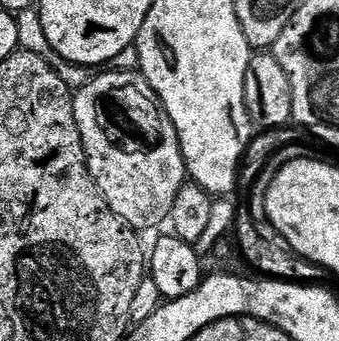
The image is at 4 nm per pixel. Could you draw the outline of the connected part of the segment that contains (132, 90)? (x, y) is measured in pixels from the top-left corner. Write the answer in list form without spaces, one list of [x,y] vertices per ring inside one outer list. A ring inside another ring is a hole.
[[[106,70],[93,75],[88,84],[75,91],[73,114],[84,144],[86,166],[98,190],[105,196],[106,203],[114,214],[120,216],[136,232],[143,232],[142,230],[152,230],[169,219],[176,195],[188,180],[188,175],[175,125],[146,78],[139,71],[131,70]]]

